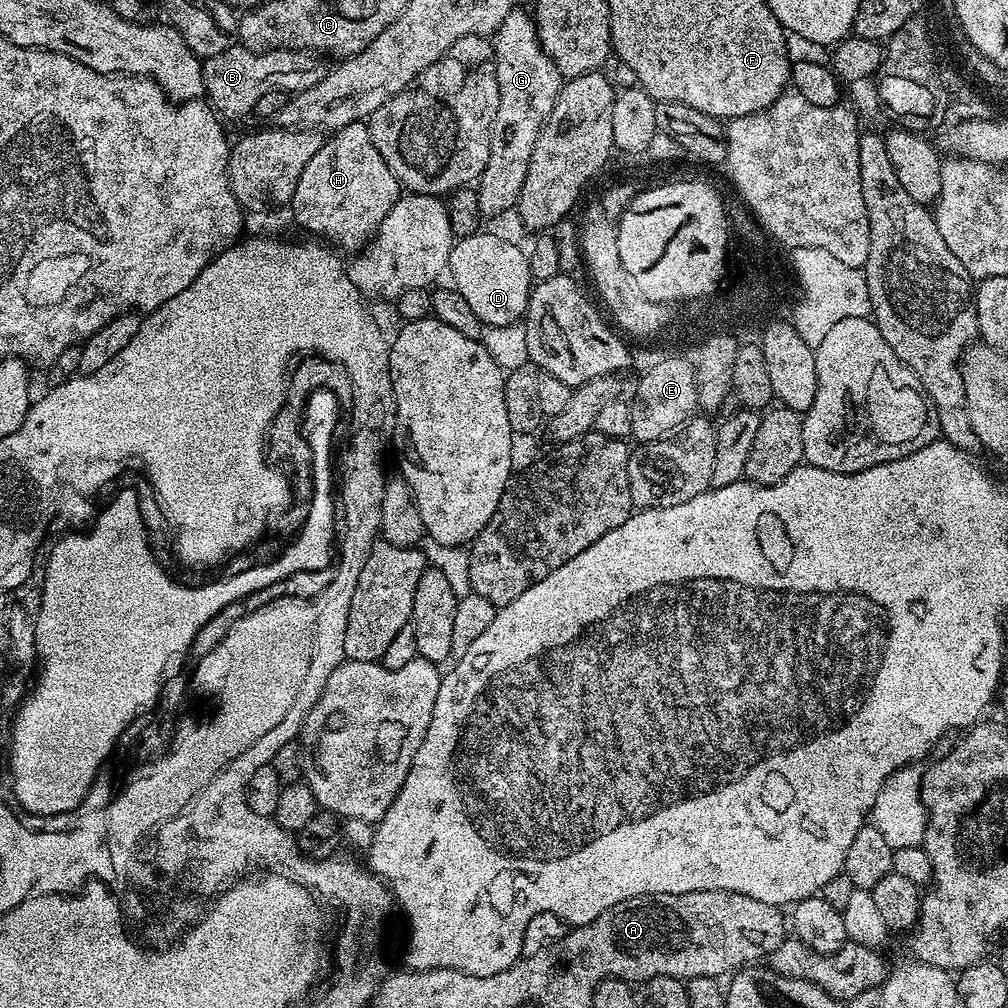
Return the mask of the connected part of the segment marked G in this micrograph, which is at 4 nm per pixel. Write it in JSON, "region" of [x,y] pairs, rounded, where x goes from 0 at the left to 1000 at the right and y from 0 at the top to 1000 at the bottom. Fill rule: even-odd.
{"region":[[[509,8],[502,22],[487,37],[494,77],[494,109],[488,122],[488,140],[484,146],[484,164],[474,176],[474,200],[481,215],[496,214],[503,206],[511,207],[518,181],[526,169],[526,155],[544,114],[550,109],[558,86],[552,63],[536,45],[536,29],[527,11]]]}

